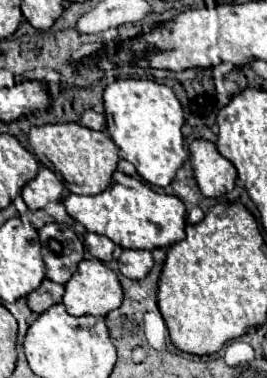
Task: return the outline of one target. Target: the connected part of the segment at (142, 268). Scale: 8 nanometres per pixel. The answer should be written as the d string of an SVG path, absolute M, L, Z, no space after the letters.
M123 249L119 257L119 271L129 279L143 279L153 267L153 257L149 251Z

